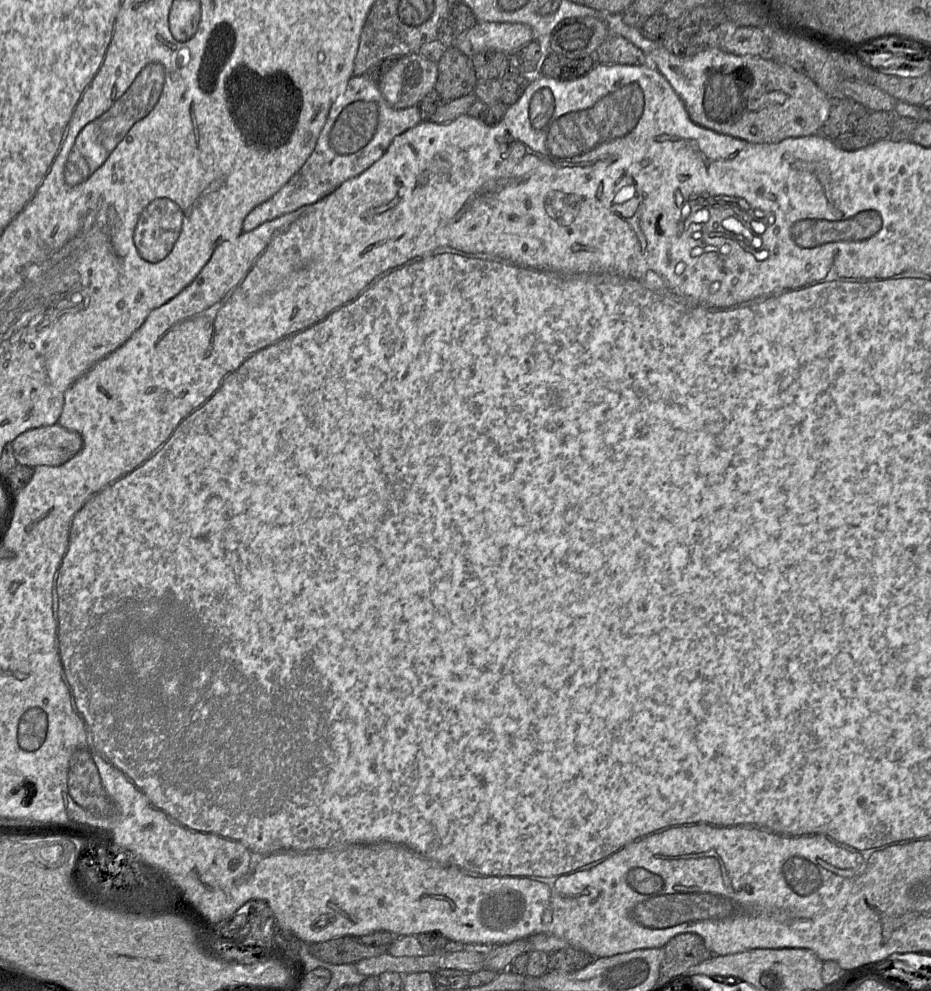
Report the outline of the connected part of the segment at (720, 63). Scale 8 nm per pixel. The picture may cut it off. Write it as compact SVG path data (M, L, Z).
M661 45L655 47L647 55L648 65L644 66L655 67L667 79L672 88L683 101L690 119L694 123L704 128L713 130L714 132L731 135L752 143L777 143L789 137L820 134L821 128L828 118L831 105L831 98L827 96L816 85L816 83L805 74L800 73L789 66L779 64L773 61L772 59L764 59L760 56L754 55L734 55L719 48L702 50L691 57L678 57L670 53Z

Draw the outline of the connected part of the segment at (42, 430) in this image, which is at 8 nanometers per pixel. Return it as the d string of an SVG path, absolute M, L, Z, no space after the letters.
M58 423L27 430L12 442L18 464L29 467L60 466L83 447L81 435Z

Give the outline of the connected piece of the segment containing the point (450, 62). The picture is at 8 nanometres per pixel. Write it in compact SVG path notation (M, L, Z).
M448 47L437 66L438 77L434 90L445 102L474 92L478 78L472 58L454 47Z

